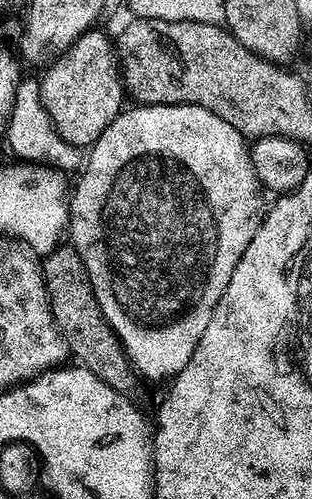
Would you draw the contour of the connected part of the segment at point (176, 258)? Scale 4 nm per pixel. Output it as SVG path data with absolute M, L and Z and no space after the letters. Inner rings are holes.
M141 104L130 108L123 109L121 114L116 116L116 120L112 120L112 124L108 124L108 128L104 128L104 132L100 132L100 136L95 140L94 145L89 147L88 157L85 159L84 169L77 175L78 187L73 187L72 197L69 199L69 225L68 238L72 243L74 250L80 256L80 260L84 264L84 268L90 277L92 284L92 292L96 296L96 300L100 306L102 318L109 324L113 330L115 337L121 343L122 349L128 359L129 365L146 378L158 382L161 378L165 380L173 379L184 368L184 364L188 364L188 360L192 356L192 352L196 348L196 344L200 344L200 336L204 336L204 328L208 328L208 320L212 320L212 312L216 308L216 304L220 300L220 296L224 296L224 288L228 288L228 280L232 280L232 272L236 272L236 264L240 264L240 256L244 256L244 248L248 248L248 244L252 244L252 236L256 236L258 224L260 221L260 210L258 214L258 190L260 191L260 183L256 172L252 168L252 160L250 159L250 146L247 139L243 138L240 132L236 132L236 128L232 128L232 124L228 124L228 120L220 120L220 116L216 116L212 112L208 112L199 106L143 106Z

